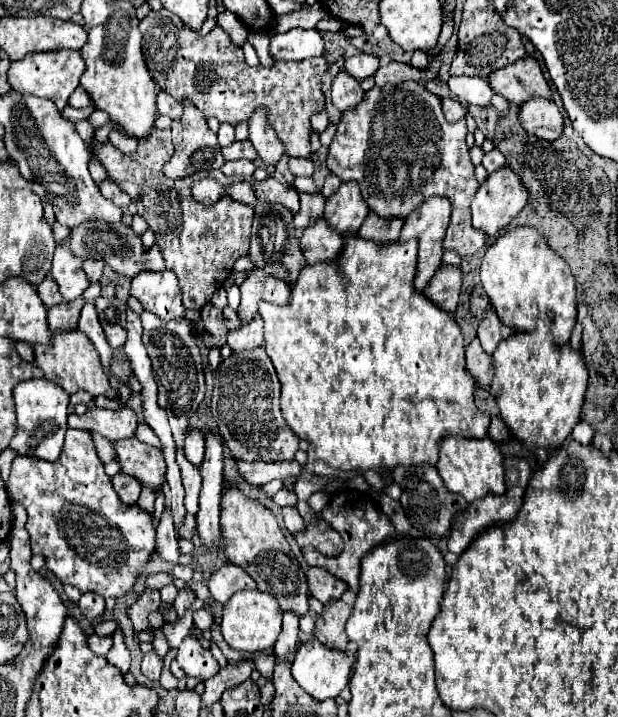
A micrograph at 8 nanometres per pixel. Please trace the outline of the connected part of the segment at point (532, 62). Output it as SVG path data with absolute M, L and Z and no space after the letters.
M528 56L524 60L516 60L514 64L500 68L488 78L492 90L514 104L524 104L536 96L550 98L550 86L540 70L536 58Z

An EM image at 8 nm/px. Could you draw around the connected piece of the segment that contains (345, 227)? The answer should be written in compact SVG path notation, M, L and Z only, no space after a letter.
M350 180L350 182L342 182L338 192L326 200L324 218L338 232L356 234L368 212L370 208L366 208L366 202L362 200L358 184Z

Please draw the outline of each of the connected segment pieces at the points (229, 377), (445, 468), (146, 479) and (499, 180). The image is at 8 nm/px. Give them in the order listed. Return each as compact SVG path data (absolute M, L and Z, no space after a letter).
M262 346L250 350L250 352L232 352L228 358L224 358L214 372L214 396L212 396L212 414L220 428L220 434L230 448L232 456L236 460L294 460L294 454L298 450L300 438L290 432L282 412L280 412L280 380L272 366L272 360L266 356L266 350Z
M444 436L438 452L438 474L442 476L446 488L450 492L460 494L466 502L474 502L476 498L484 498L486 494L504 494L504 468L502 468L502 452L494 440L486 438L464 438L464 436Z
M136 436L112 442L120 472L136 478L144 488L160 492L166 482L166 464L160 448L140 442Z
M502 166L500 170L488 174L488 178L480 184L476 198L472 200L472 224L474 224L474 228L486 232L488 236L498 234L498 230L508 226L512 222L512 218L526 206L528 196L530 194L526 192L526 186L522 184L522 180L518 180L518 174L512 168Z

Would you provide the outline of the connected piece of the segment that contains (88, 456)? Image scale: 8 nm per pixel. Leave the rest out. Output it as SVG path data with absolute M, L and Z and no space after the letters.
M68 430L62 454L56 462L44 462L30 456L16 456L12 462L10 496L20 502L28 512L26 530L32 540L32 552L46 556L46 566L62 584L72 584L80 592L96 592L104 598L118 598L132 588L144 564L154 554L154 522L152 516L138 506L126 506L112 488L110 478L104 474L92 434L84 430Z

